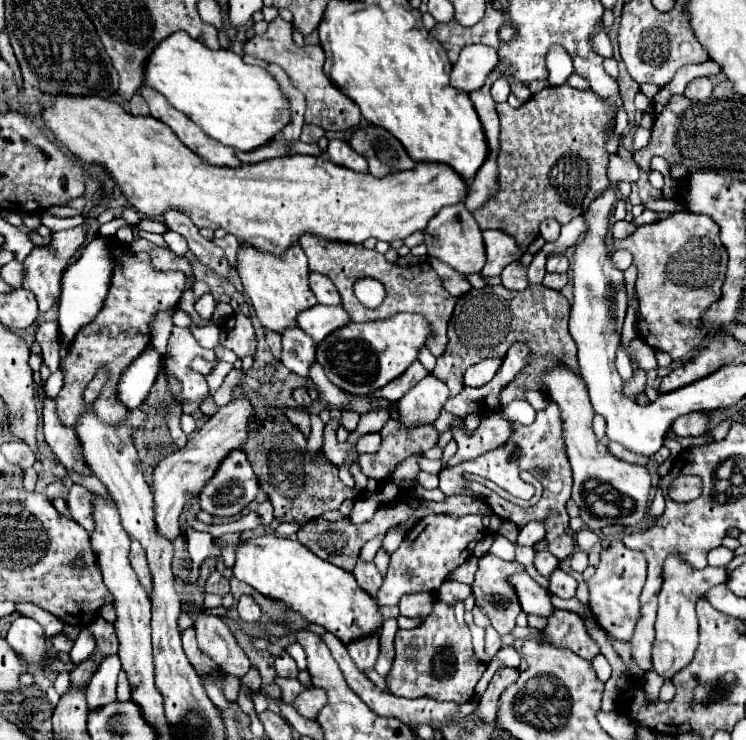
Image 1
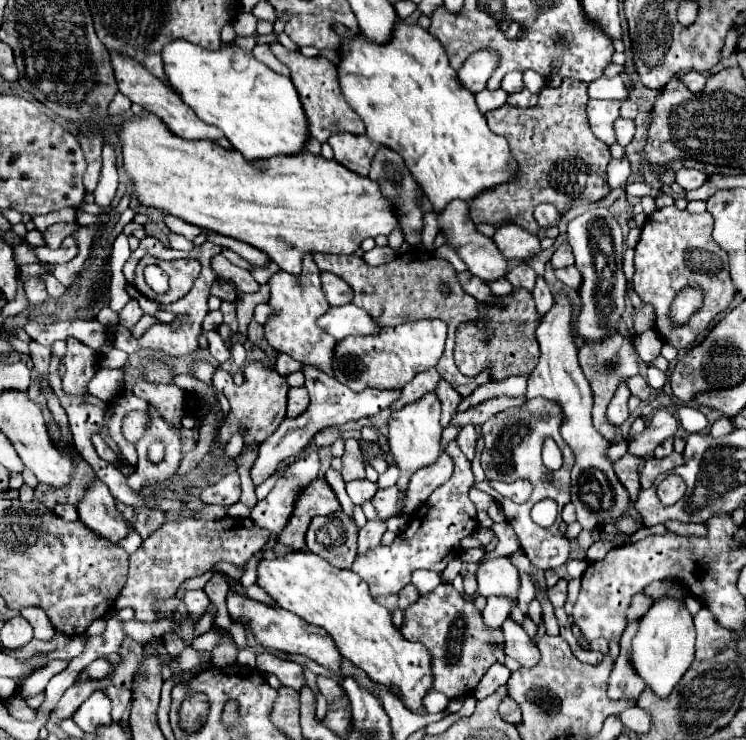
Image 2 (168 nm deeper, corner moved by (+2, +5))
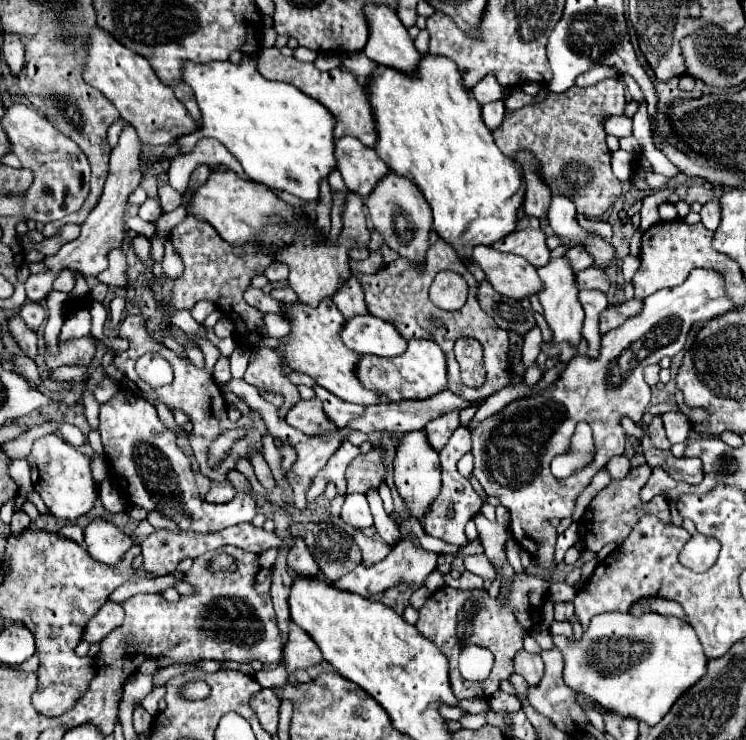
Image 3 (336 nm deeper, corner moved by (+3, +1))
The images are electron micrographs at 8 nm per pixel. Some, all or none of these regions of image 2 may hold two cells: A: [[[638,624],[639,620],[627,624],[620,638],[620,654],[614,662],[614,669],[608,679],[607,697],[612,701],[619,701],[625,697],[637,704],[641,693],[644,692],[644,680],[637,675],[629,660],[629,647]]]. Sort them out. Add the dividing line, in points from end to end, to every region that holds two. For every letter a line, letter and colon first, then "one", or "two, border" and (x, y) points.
A: one

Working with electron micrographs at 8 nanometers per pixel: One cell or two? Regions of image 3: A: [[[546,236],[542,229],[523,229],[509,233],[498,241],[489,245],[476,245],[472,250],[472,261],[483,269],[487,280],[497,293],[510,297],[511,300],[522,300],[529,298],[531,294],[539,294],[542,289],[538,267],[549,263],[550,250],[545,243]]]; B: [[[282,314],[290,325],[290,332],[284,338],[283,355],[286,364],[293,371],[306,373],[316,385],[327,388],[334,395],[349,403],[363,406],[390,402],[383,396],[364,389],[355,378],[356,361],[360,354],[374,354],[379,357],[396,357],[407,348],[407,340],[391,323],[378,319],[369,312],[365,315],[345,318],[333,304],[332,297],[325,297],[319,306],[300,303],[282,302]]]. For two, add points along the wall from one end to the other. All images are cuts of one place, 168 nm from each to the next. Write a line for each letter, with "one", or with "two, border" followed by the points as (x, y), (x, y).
A: two, border (492, 245), (502, 252), (510, 252), (522, 256), (536, 268)
B: two, border (345, 318), (337, 335), (348, 348), (359, 354)

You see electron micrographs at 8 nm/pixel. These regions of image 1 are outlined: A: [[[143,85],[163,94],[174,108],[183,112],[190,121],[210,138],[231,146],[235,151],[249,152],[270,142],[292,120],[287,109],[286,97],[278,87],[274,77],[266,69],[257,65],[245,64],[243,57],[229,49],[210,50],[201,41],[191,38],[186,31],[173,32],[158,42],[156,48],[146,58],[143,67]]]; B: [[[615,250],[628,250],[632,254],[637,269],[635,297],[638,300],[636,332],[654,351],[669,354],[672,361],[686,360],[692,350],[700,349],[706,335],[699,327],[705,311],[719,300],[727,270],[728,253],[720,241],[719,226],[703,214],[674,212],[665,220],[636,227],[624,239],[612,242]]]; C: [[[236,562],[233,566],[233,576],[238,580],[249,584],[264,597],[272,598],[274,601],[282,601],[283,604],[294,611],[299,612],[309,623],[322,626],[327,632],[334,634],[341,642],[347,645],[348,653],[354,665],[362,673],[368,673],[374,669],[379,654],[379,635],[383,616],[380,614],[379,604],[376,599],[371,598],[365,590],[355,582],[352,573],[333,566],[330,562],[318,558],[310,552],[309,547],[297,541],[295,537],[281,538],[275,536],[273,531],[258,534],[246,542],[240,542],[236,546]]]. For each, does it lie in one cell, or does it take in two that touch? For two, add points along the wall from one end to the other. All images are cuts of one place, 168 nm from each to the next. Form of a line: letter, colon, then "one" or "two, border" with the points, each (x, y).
A: one
B: one
C: two, border (377, 634), (375, 632), (369, 633), (366, 636), (357, 637), (346, 644)

